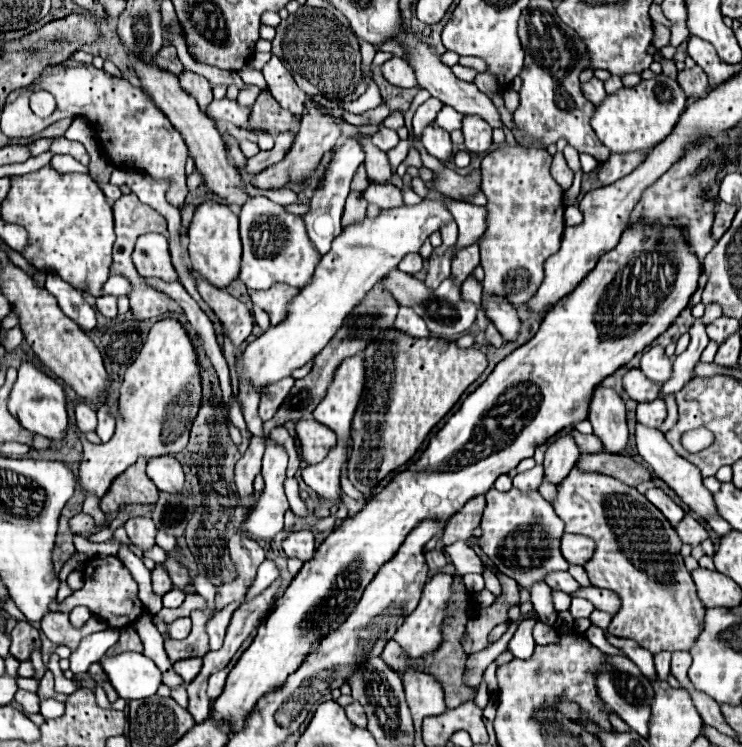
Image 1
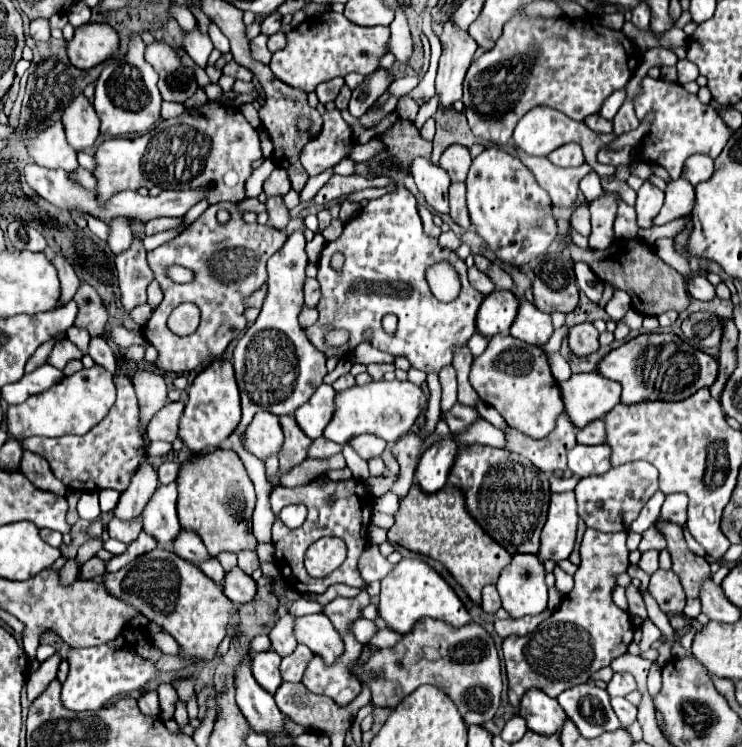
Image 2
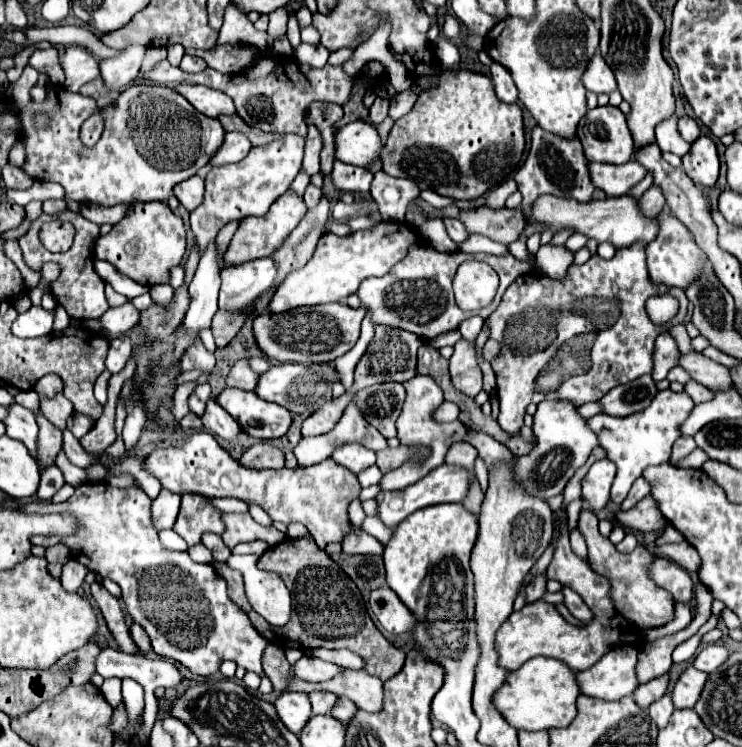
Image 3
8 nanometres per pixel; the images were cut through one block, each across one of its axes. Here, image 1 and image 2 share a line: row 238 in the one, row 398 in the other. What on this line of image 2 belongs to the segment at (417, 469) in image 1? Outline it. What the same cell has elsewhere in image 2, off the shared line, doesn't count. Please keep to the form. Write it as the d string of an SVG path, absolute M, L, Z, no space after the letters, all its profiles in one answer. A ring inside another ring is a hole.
M640 334L620 348L610 350L600 362L600 376L622 384L622 404L642 400L684 400L704 386L710 386L718 374L718 362L702 350L688 348L676 334Z

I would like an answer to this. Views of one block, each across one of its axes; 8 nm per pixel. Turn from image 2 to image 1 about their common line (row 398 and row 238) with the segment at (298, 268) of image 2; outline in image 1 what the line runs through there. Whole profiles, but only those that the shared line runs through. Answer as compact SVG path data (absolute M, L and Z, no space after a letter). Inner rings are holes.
M264 196L252 198L240 210L240 238L244 246L240 280L252 290L266 290L274 282L284 282L302 288L310 282L320 254L312 248L306 234L304 220L300 216L288 214L282 206L270 202Z

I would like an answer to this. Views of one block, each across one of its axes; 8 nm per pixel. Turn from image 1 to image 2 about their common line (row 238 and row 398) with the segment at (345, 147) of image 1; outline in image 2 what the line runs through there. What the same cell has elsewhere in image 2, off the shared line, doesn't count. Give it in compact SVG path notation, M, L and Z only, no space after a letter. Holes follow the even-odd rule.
M322 384L314 394L312 398L300 406L296 412L294 412L294 418L296 418L296 424L300 426L300 430L304 434L308 434L312 440L320 438L324 428L328 426L330 418L332 418L332 412L334 412L334 388L328 386L328 384Z

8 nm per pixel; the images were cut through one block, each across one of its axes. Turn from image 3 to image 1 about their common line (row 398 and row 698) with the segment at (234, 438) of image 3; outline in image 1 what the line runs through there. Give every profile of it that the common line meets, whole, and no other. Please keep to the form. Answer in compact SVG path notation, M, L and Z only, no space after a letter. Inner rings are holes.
M224 670L212 674L210 682L208 682L208 698L210 700L218 698L222 694L222 690L224 690L224 684L226 684L226 672Z

